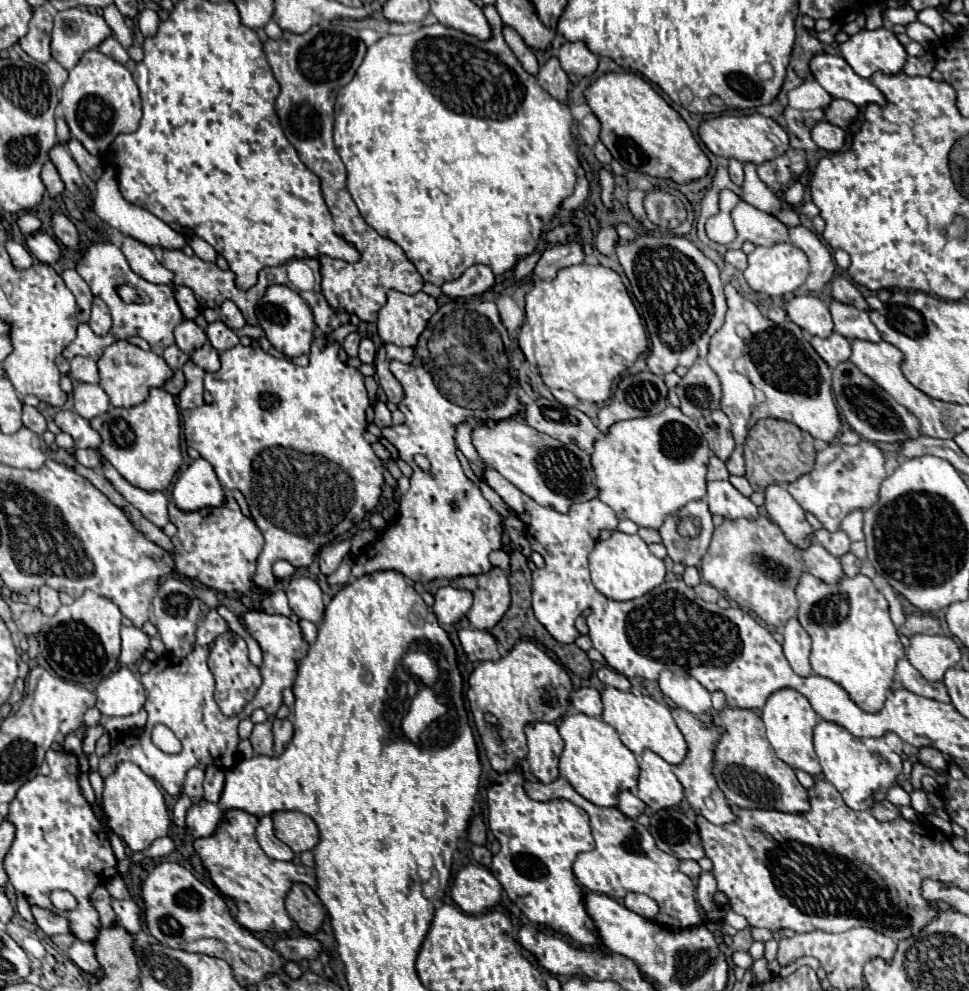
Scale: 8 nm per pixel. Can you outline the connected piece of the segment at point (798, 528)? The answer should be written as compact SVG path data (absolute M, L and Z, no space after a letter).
M769 484L765 488L767 516L783 530L783 534L799 548L807 548L813 540L813 528L805 520L803 508L789 496L789 492L779 484Z

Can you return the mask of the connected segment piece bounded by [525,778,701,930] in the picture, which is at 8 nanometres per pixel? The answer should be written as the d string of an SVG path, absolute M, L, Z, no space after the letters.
M557 778L549 784L541 784L539 780L527 780L525 790L533 800L565 798L589 814L595 850L581 852L573 864L573 872L585 888L607 896L625 896L629 892L647 894L659 904L659 914L655 916L655 922L667 930L685 930L701 924L701 916L695 904L693 882L679 870L679 860L675 856L655 846L655 840L645 826L641 826L633 818L627 818L617 808L599 808L591 804L581 794L577 794L565 778Z

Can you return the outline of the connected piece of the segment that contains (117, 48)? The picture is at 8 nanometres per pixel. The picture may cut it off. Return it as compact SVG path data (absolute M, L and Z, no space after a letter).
M107 36L107 38L99 44L97 50L103 52L103 54L107 54L107 56L111 56L113 60L117 60L117 62L121 62L121 64L127 64L127 60L129 60L127 50L125 50L113 36Z

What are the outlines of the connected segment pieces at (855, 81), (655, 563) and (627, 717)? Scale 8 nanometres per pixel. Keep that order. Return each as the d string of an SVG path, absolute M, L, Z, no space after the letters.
M839 54L813 56L809 70L833 98L849 100L855 106L865 106L869 102L885 104L883 94L871 84L871 80L857 76Z
M613 532L611 538L599 540L589 554L589 570L595 588L613 600L633 600L659 586L665 580L665 564L653 556L637 534Z
M611 686L601 690L601 700L603 700L603 720L617 730L621 742L633 754L641 756L641 752L649 748L669 764L679 764L685 758L687 744L671 718L669 706L655 702L651 696L635 696L631 692L621 692Z

